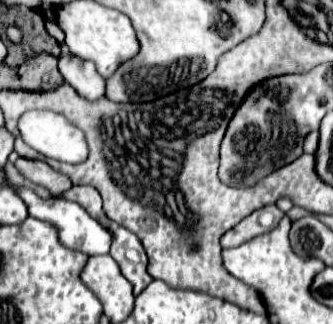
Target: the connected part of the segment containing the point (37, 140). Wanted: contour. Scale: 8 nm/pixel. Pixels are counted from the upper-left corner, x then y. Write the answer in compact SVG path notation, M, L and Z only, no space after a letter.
M26 111L18 129L32 149L64 163L82 163L88 159L84 133L64 115L54 111Z

